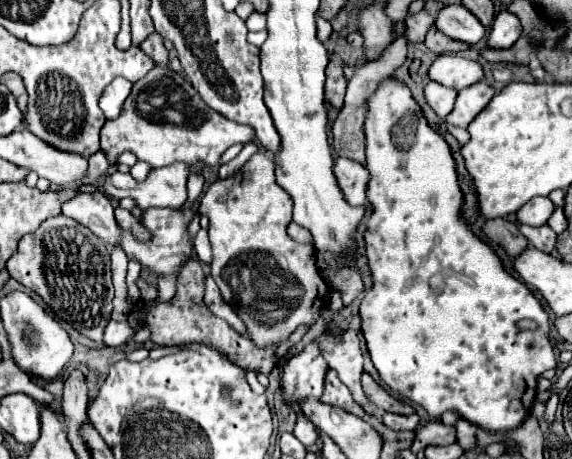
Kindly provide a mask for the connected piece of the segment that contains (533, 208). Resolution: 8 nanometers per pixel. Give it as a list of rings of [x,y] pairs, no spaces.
[[[532,198],[530,202],[526,202],[526,206],[522,206],[516,212],[516,216],[518,216],[518,224],[542,226],[546,224],[552,212],[554,212],[554,204],[550,202],[550,198]]]

